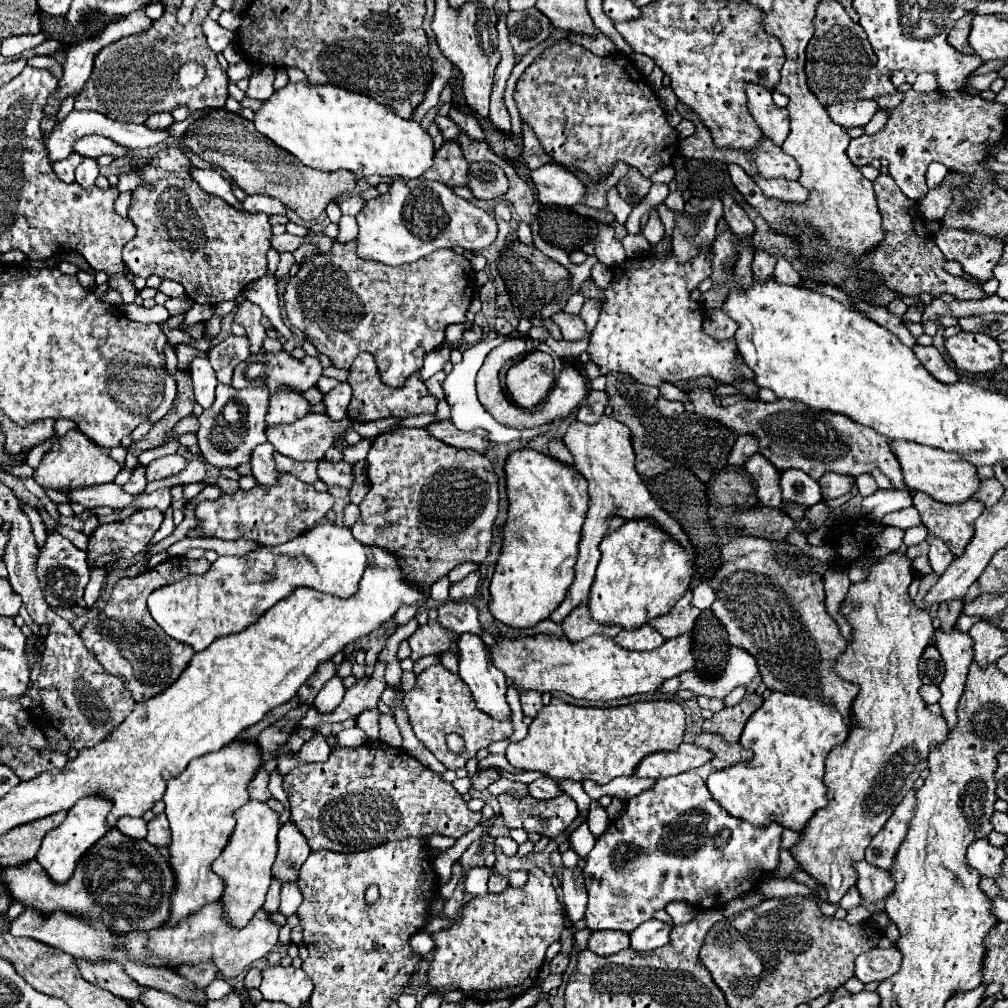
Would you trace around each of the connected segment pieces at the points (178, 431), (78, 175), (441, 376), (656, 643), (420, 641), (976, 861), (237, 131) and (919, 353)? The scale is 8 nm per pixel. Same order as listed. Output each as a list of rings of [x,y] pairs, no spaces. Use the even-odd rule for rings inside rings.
[[[189,414],[187,418],[179,420],[179,422],[173,426],[171,434],[167,436],[167,440],[165,440],[163,444],[179,442],[179,436],[183,436],[183,434],[187,434],[187,432],[193,432],[193,434],[197,434],[197,432],[199,432],[199,420],[197,420],[197,416],[195,416],[195,414]]]
[[[83,158],[83,162],[77,166],[75,170],[75,180],[83,186],[93,186],[95,180],[99,176],[99,168],[97,162],[93,158]]]
[[[437,372],[429,380],[425,380],[429,394],[433,394],[437,400],[443,400],[443,380],[445,380],[445,372]]]
[[[645,624],[643,628],[639,628],[635,632],[623,632],[621,630],[615,636],[615,642],[627,650],[655,650],[665,642],[665,638],[653,626]]]
[[[427,622],[425,626],[419,626],[415,634],[409,636],[409,646],[411,646],[411,660],[419,660],[429,654],[441,656],[453,642],[455,634],[441,628],[439,622]]]
[[[975,840],[967,848],[967,862],[979,870],[979,874],[995,878],[999,874],[1001,862],[1005,858],[1005,852],[1001,848],[995,848],[989,844],[989,840]]]
[[[213,108],[205,116],[193,120],[183,134],[183,144],[201,160],[227,172],[247,194],[273,196],[303,220],[319,218],[329,202],[355,188],[355,176],[351,172],[323,172],[299,164],[299,160],[295,160],[289,152],[283,152],[283,148],[271,144],[267,136],[257,132],[251,120],[245,120],[241,114],[229,112],[227,108]]]
[[[913,346],[915,356],[921,360],[921,364],[939,380],[939,382],[957,382],[957,374],[947,366],[943,356],[937,352],[935,346]]]

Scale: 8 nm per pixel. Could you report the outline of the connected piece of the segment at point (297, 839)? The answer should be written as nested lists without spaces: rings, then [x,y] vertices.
[[[287,820],[279,830],[279,852],[273,864],[273,876],[281,882],[297,880],[299,868],[307,860],[309,852],[311,848],[307,844],[307,838],[299,832],[293,820]]]

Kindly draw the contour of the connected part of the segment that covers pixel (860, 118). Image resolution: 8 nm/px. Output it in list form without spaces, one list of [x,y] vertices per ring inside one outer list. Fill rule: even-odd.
[[[855,100],[831,104],[827,106],[827,110],[833,122],[837,122],[843,128],[851,128],[851,126],[865,126],[879,110],[879,106],[873,100]]]

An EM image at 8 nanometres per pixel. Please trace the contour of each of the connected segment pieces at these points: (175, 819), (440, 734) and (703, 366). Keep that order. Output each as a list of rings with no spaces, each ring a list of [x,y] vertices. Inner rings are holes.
[[[255,742],[229,744],[219,752],[191,760],[179,776],[171,776],[167,782],[163,802],[167,804],[165,814],[173,832],[169,866],[175,872],[175,888],[171,892],[171,914],[163,926],[175,926],[183,916],[189,916],[223,894],[225,882],[215,876],[211,864],[227,844],[235,828],[233,812],[249,800],[247,784],[261,764],[263,760]]]
[[[433,664],[425,672],[417,676],[415,688],[405,694],[403,698],[405,710],[409,714],[409,722],[413,726],[415,736],[423,742],[427,750],[435,754],[435,758],[445,764],[447,770],[457,770],[467,764],[469,758],[475,758],[475,754],[481,748],[487,748],[493,740],[505,740],[513,734],[513,720],[495,720],[493,716],[485,714],[477,708],[477,702],[473,700],[467,684],[461,680],[459,674],[449,672],[443,664]],[[457,732],[465,740],[465,752],[461,756],[451,754],[445,744],[445,736]]]
[[[705,250],[685,266],[679,266],[675,256],[669,256],[665,262],[651,256],[627,260],[613,268],[613,282],[605,292],[599,292],[587,280],[581,286],[585,298],[603,298],[605,302],[587,348],[591,360],[601,366],[603,374],[623,372],[649,386],[659,386],[663,380],[693,380],[697,376],[711,376],[723,384],[729,384],[733,378],[753,380],[745,364],[733,368],[737,354],[733,340],[711,340],[701,330],[703,308],[689,298],[689,292],[699,288],[709,274],[711,264],[707,266]]]

